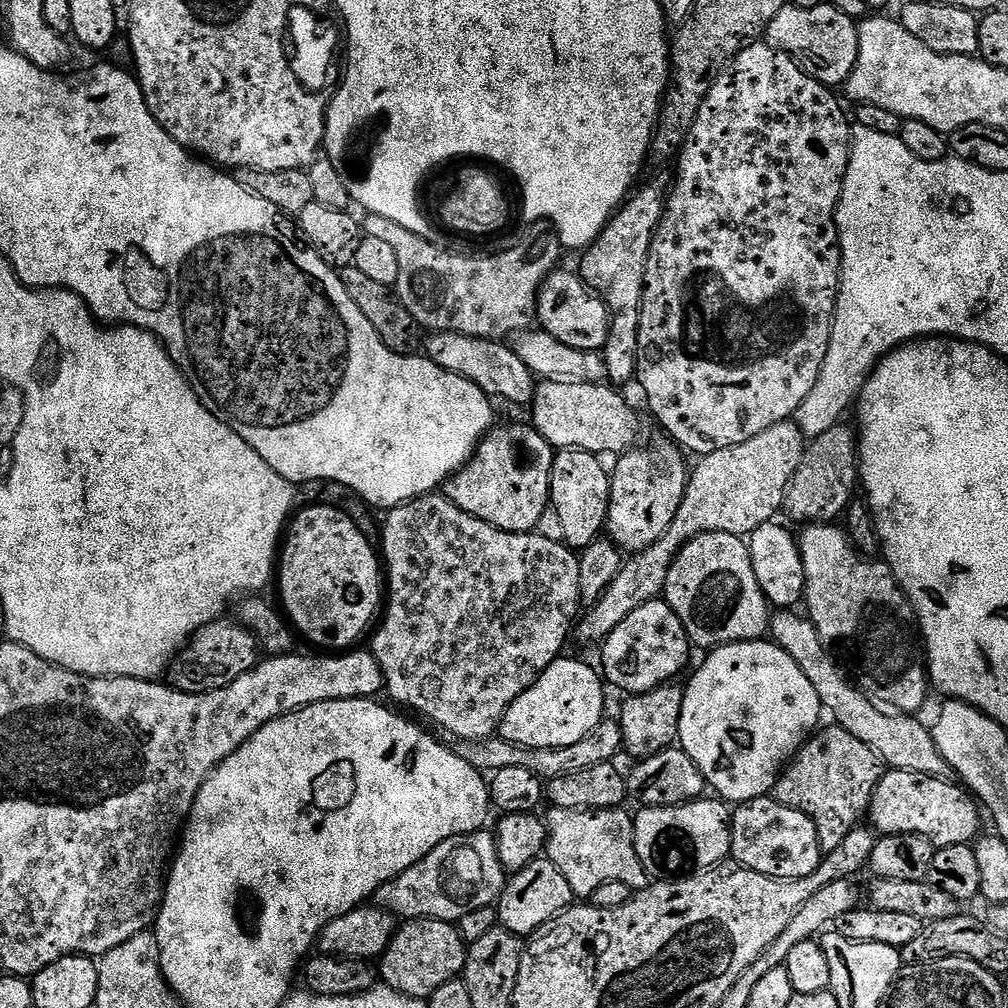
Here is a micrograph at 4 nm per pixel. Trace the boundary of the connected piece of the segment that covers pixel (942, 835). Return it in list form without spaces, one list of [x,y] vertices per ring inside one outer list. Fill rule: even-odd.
[[[885,771],[872,792],[871,827],[885,836],[925,836],[937,848],[972,844],[981,831],[981,809],[959,783],[950,781],[917,772]]]

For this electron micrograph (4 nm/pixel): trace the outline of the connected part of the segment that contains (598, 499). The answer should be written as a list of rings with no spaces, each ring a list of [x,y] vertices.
[[[560,450],[552,461],[550,504],[562,522],[562,541],[573,550],[591,546],[605,531],[608,523],[608,503],[612,500],[609,469],[600,465],[601,457],[579,450]]]

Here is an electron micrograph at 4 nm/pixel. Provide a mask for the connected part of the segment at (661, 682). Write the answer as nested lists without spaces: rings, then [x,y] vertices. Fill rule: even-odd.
[[[657,598],[638,606],[602,641],[604,648],[603,675],[609,685],[617,684],[624,694],[652,692],[665,687],[688,664],[694,645],[688,639],[684,623],[674,614],[668,601]]]

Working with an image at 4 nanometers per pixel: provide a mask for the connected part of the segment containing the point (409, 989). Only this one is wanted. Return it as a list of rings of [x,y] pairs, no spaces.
[[[412,918],[408,924],[397,931],[394,942],[389,944],[386,951],[378,960],[378,976],[387,987],[394,988],[398,992],[405,992],[407,996],[427,998],[438,990],[438,986],[446,986],[446,982],[457,979],[463,973],[464,964],[468,960],[469,945],[460,933],[455,923],[446,920],[425,920]]]

